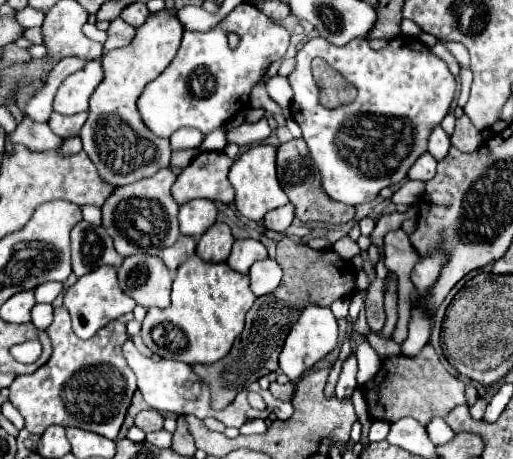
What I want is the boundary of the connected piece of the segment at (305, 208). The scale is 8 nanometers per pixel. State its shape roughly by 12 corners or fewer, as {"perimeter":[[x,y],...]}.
{"perimeter":[[303,139],[277,147],[277,177],[303,223],[345,225],[355,207],[321,189]]}

